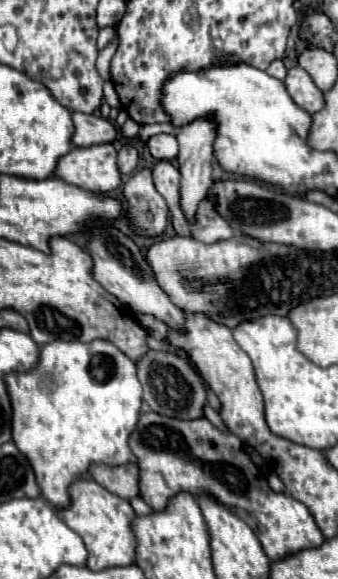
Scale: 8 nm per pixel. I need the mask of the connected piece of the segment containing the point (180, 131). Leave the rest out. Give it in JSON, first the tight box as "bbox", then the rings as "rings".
{"bbox":[140,117,218,219],"rings":[[[198,117],[182,127],[172,127],[172,125],[142,125],[140,127],[140,137],[148,141],[148,137],[156,133],[172,133],[178,143],[180,143],[180,153],[178,153],[178,163],[180,163],[180,173],[182,173],[182,183],[180,183],[180,193],[182,193],[182,209],[188,219],[194,217],[198,203],[206,197],[208,189],[212,187],[212,163],[214,163],[214,139],[216,139],[216,127],[218,123],[212,117]]]}

